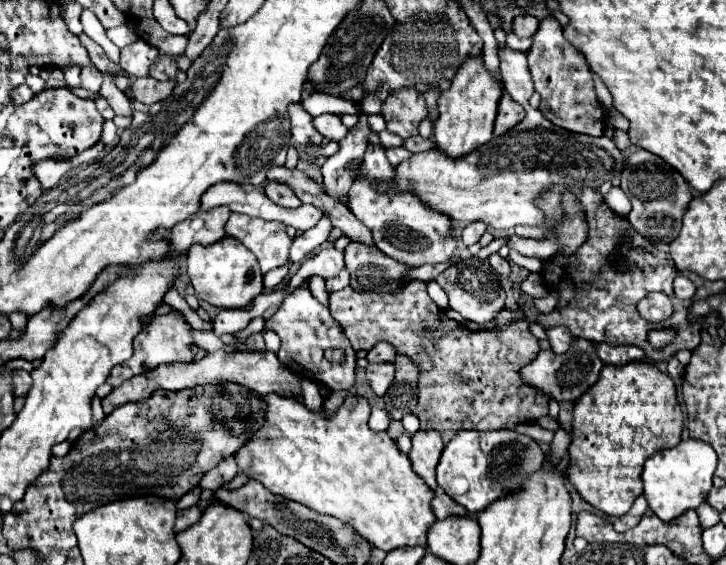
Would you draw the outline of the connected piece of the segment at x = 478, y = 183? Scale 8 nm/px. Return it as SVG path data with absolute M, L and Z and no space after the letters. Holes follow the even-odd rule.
M499 48L499 58L503 86L511 98L527 110L527 116L507 134L495 136L491 142L459 160L453 160L435 148L413 154L399 164L395 180L401 190L411 188L431 210L447 214L457 222L483 220L495 230L509 230L519 224L541 226L545 224L545 212L535 206L541 192L555 184L597 190L605 180L613 180L623 172L625 158L611 138L567 132L541 116L541 110L529 106L533 80L525 52ZM499 160L505 160L505 164L499 164Z

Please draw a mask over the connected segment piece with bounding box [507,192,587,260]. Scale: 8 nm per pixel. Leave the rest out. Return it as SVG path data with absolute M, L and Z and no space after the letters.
M571 192L563 194L563 208L567 212L567 220L557 224L543 240L509 236L507 246L523 256L535 256L541 260L547 260L559 252L573 254L575 248L579 248L579 244L583 244L587 238L587 224L583 220L581 206Z

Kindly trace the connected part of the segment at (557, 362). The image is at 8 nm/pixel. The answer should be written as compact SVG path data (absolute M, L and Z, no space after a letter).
M579 338L571 346L571 350L563 356L557 356L551 350L541 350L539 356L531 364L527 364L519 370L519 376L523 376L525 384L531 384L531 388L545 392L549 398L553 398L557 402L561 402L561 400L575 402L597 382L601 368L603 368L603 362L599 360L599 356L595 352L593 342Z

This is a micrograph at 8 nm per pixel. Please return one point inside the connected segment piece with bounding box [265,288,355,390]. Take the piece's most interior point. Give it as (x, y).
(306, 328)

